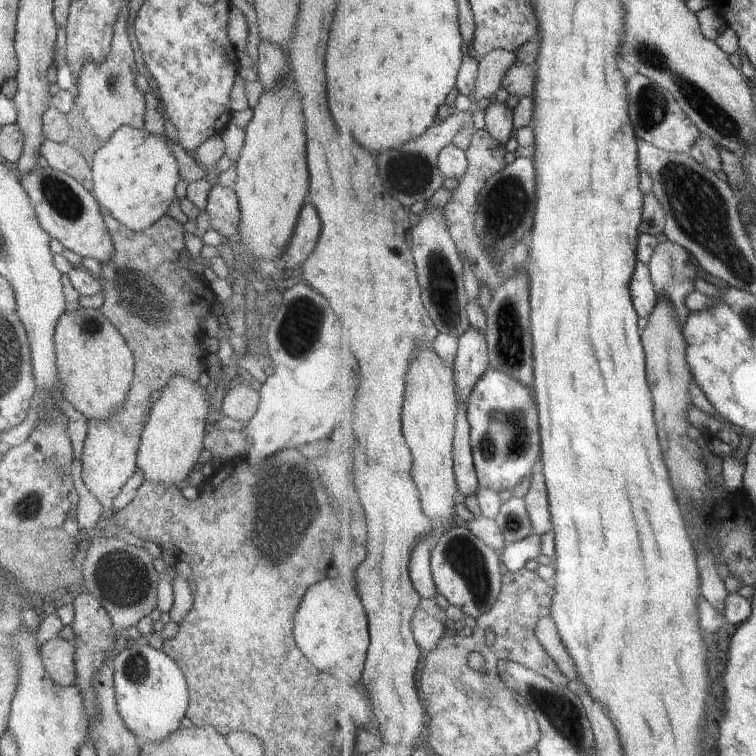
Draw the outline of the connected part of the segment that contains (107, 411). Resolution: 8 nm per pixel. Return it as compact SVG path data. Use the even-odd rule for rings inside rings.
M80 307L58 318L54 333L56 368L63 398L87 419L108 420L124 404L135 373L135 360L117 328L99 311Z

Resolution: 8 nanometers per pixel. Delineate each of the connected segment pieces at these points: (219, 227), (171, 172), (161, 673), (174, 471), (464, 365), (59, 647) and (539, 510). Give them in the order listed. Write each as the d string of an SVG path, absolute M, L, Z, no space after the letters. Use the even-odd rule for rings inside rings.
M220 183L210 189L205 208L210 216L210 226L224 237L238 233L241 221L236 193Z
M132 126L115 130L92 160L93 196L112 218L134 232L144 232L168 213L180 179L178 163L166 138Z
M142 640L130 645L111 658L114 670L114 696L116 708L126 728L140 741L158 744L166 740L184 718L189 703L189 692L184 674L178 665L162 651Z
M176 376L162 390L162 396L155 399L148 422L141 432L140 446L136 454L136 470L142 472L143 482L160 486L178 486L188 478L190 472L199 467L203 438L209 431L206 421L210 412L210 401L206 389L198 381Z
M470 328L460 339L458 354L453 369L455 370L456 390L462 392L464 400L470 402L470 396L482 376L490 368L490 347L488 337L478 328Z
M58 636L50 638L41 649L42 664L50 680L56 682L56 686L64 686L64 688L74 685L76 674L74 674L73 643Z
M543 472L533 475L525 498L534 524L534 533L542 537L546 532L555 530L547 478Z

